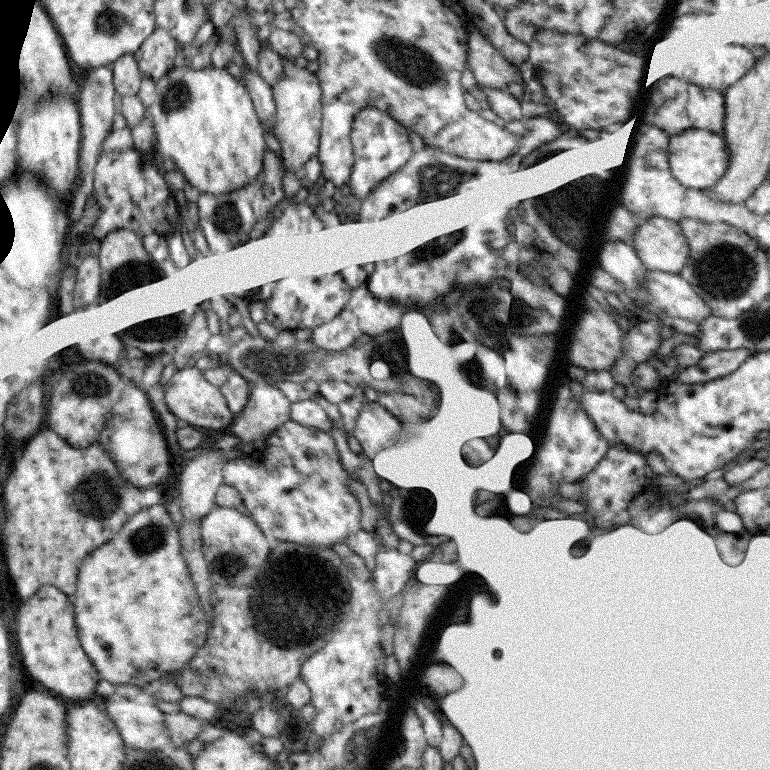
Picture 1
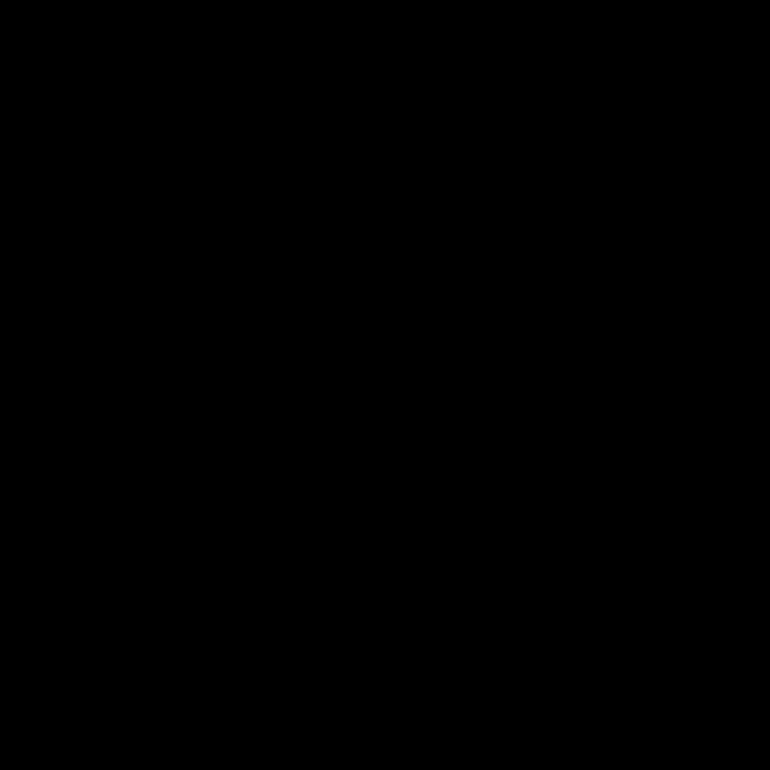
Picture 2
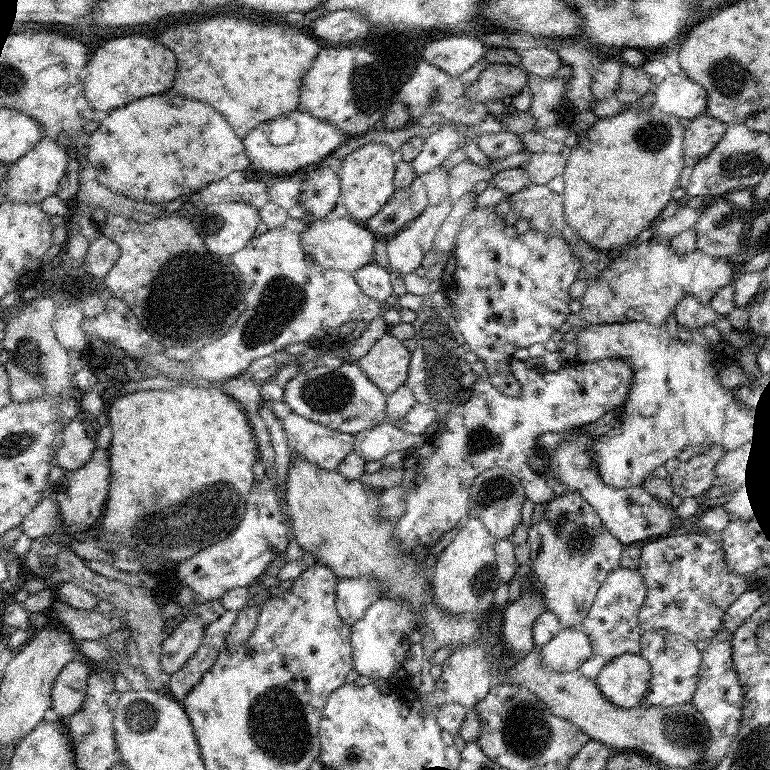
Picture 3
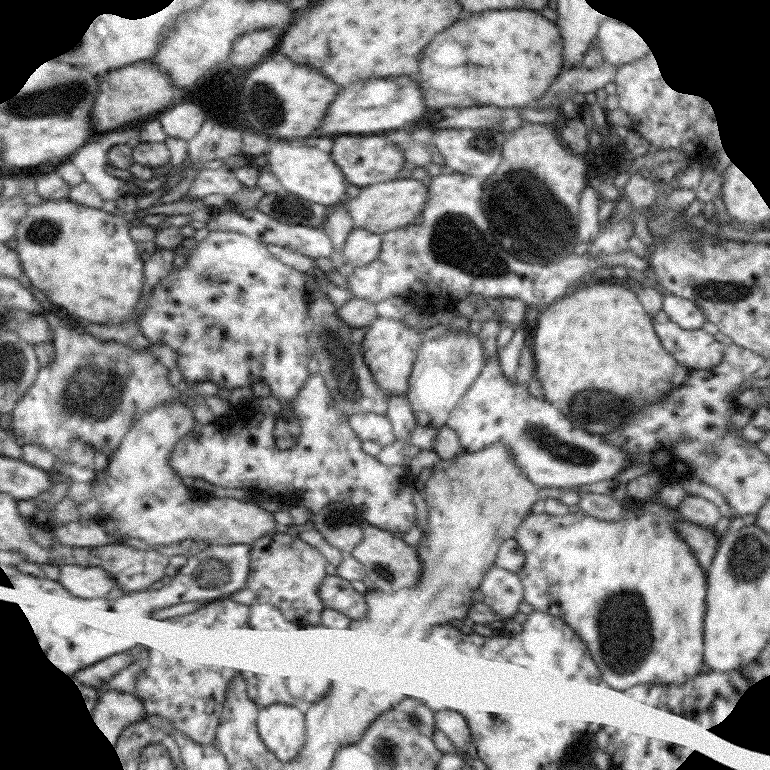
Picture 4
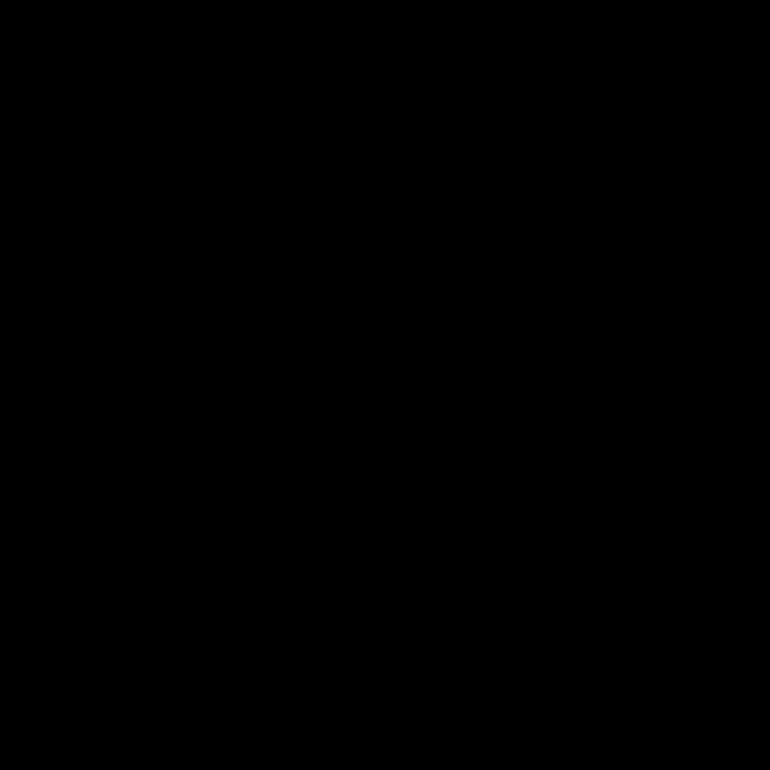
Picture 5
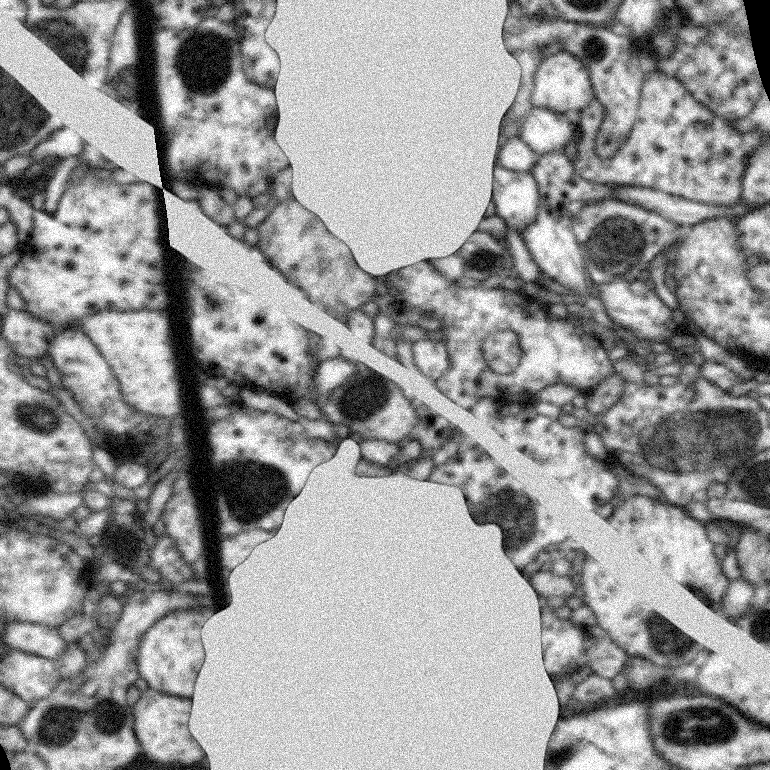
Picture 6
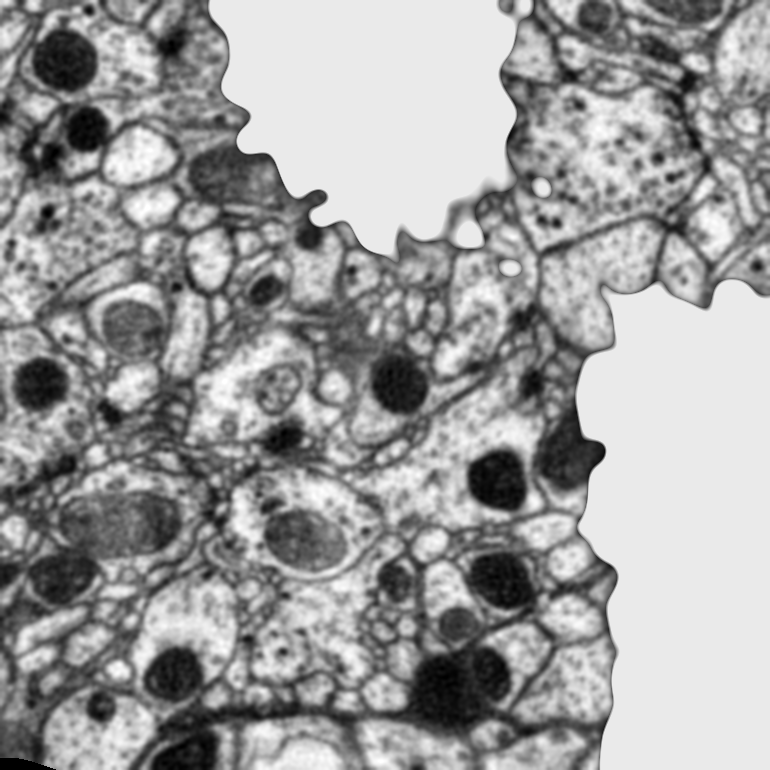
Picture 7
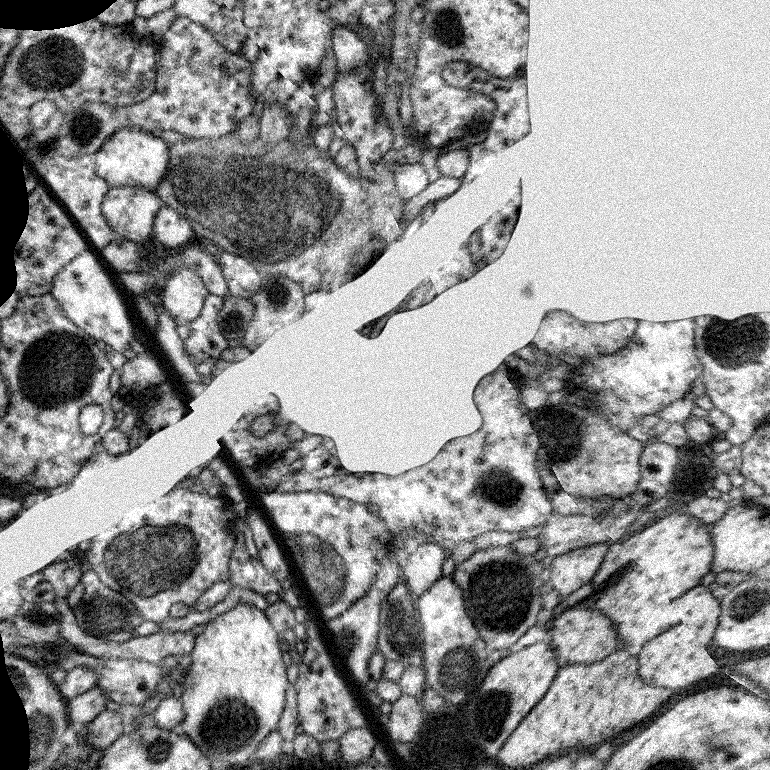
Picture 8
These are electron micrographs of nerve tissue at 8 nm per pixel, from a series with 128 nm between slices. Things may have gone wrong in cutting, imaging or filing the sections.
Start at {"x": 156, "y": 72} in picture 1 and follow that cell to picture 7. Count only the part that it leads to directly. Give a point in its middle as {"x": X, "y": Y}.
{"x": 91, "y": 641}

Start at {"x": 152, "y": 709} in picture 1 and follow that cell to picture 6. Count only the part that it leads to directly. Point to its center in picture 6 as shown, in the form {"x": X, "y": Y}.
{"x": 44, "y": 642}

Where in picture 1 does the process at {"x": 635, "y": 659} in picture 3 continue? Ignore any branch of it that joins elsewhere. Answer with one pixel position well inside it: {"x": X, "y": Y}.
{"x": 697, "y": 157}

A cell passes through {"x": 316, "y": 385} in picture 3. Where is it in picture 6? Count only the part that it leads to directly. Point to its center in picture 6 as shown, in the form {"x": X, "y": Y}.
{"x": 333, "y": 372}

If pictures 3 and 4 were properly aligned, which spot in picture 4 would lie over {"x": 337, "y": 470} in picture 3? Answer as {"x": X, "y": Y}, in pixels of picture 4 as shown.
{"x": 471, "y": 444}

